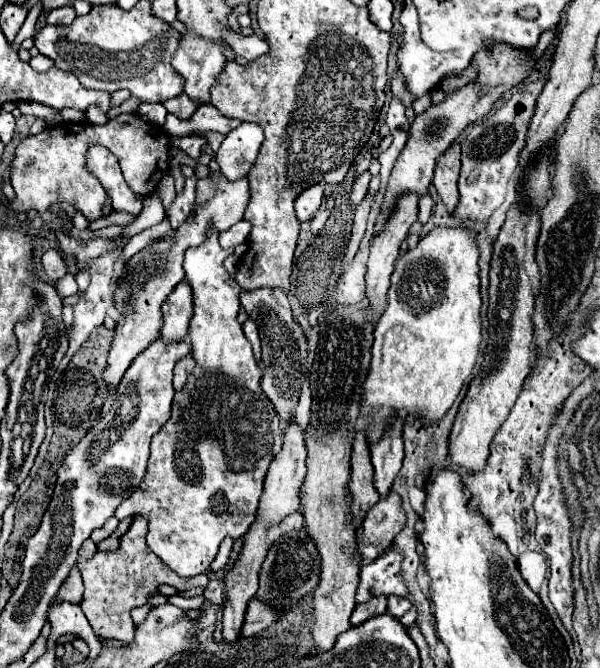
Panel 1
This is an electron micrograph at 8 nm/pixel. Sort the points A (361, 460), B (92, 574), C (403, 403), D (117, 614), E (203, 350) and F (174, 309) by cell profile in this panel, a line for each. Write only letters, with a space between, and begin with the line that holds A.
A
B D
C
E
F

